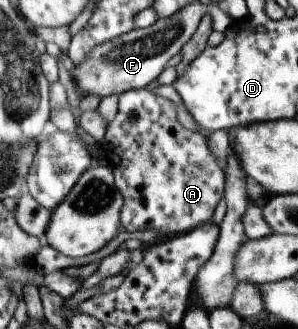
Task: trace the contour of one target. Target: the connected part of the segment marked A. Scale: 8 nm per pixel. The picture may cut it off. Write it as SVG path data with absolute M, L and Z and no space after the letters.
M144 88L121 92L117 100L117 119L109 125L107 141L117 149L119 157L119 162L112 168L117 191L124 198L121 210L124 231L153 231L163 237L172 237L203 225L212 218L215 206L224 193L224 175L207 147L205 135L192 133L179 125L173 102Z

